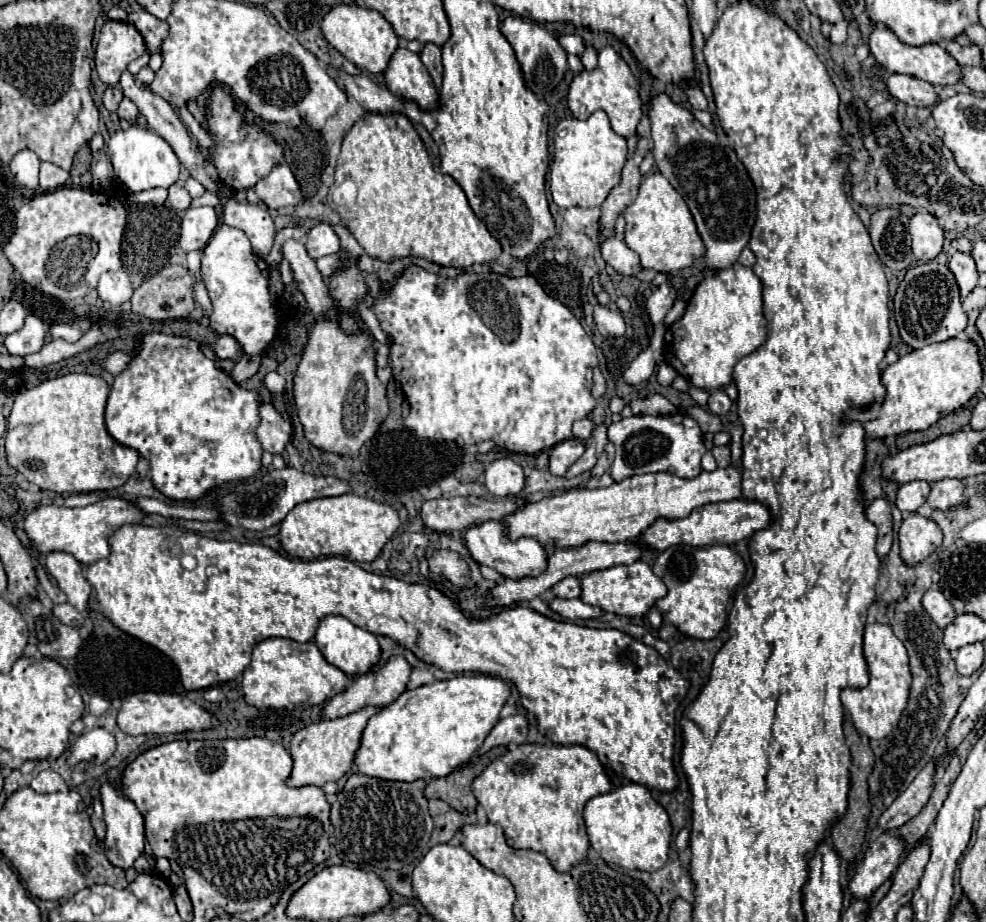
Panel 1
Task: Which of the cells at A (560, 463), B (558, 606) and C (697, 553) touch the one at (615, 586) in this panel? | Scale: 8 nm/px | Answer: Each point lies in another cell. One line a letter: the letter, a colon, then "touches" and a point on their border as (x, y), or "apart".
A: apart
B: touches (591, 604)
C: touches (661, 580)

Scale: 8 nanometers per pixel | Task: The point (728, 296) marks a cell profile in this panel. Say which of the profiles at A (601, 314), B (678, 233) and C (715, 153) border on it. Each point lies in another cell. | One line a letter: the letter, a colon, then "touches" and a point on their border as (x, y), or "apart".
A: apart
B: apart
C: touches (725, 268)

